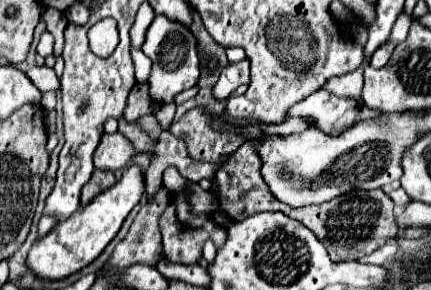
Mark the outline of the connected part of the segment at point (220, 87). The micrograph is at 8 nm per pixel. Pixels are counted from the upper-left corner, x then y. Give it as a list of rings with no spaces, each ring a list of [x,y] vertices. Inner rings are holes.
[[[247,59],[229,63],[227,67],[221,69],[219,81],[213,87],[213,95],[215,99],[227,99],[243,83],[249,83],[249,61]]]

